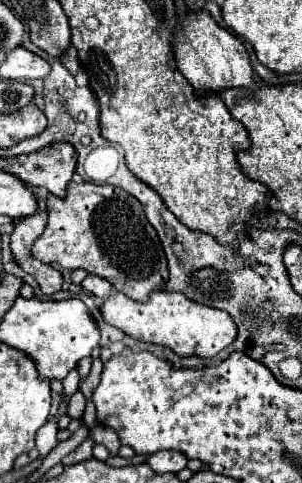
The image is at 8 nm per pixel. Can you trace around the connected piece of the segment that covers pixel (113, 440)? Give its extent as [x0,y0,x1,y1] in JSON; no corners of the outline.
[90,425,120,455]

